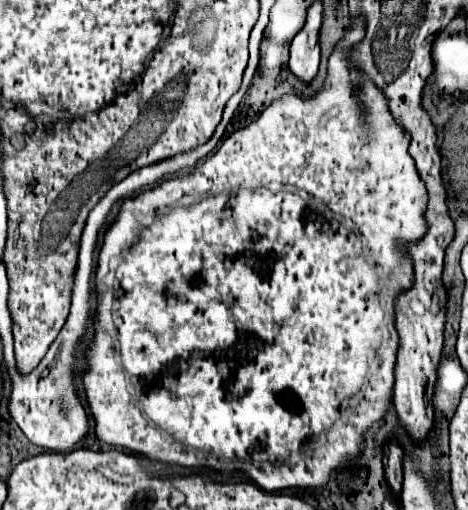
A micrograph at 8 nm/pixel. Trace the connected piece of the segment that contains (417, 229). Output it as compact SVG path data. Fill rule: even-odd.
M355 16L349 20L345 36L335 44L335 50L329 56L327 78L313 96L301 98L293 94L283 94L269 108L265 108L255 122L232 133L215 155L207 158L205 164L197 168L193 174L164 181L158 187L139 194L137 198L127 198L121 204L115 222L107 228L103 236L103 244L97 260L97 272L99 276L105 276L108 272L104 278L107 277L108 282L106 289L96 284L98 307L94 317L95 335L85 348L85 356L89 364L83 376L85 398L95 420L95 436L101 442L109 446L127 448L133 454L141 454L151 462L161 462L167 466L183 466L183 468L195 468L195 470L211 468L221 474L245 472L257 486L269 492L275 492L281 488L321 488L329 482L331 472L337 470L345 460L355 460L363 454L364 433L385 416L393 400L395 365L397 348L399 348L393 302L401 292L409 290L413 284L413 272L411 272L413 264L411 264L411 256L405 252L405 244L419 242L427 234L427 226L429 226L425 218L427 188L425 188L425 182L419 178L415 160L409 156L409 144L411 144L409 132L393 120L389 112L387 96L371 80L363 80L361 82L363 86L359 88L359 92L357 94L353 92L349 56L351 56L351 48L357 46L363 38L365 38L365 20L363 16ZM269 184L277 184L281 188L273 192ZM375 252L379 252L377 260L387 260L387 262L385 264L377 264L377 260L368 262L369 254L375 254ZM363 384L367 384L363 398L355 408L351 408L349 400L361 390ZM337 420L339 422L345 420L345 422L335 426ZM321 434L323 438L317 442L327 442L329 438L327 442L329 448L319 444L319 452L307 452L309 456L287 460L293 454L303 452L305 446L311 448L311 438L315 440Z

